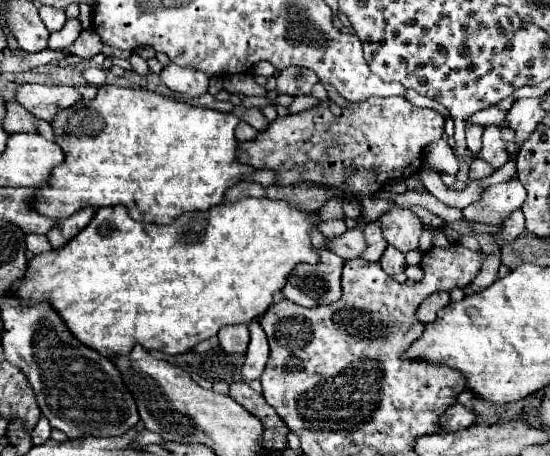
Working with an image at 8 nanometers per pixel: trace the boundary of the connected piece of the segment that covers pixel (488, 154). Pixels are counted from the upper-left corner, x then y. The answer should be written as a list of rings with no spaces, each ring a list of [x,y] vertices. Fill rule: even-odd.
[[[487,126],[485,134],[483,134],[483,148],[479,154],[481,160],[485,160],[493,170],[499,170],[507,158],[509,152],[505,150],[505,142],[501,140],[501,128],[499,126]]]

